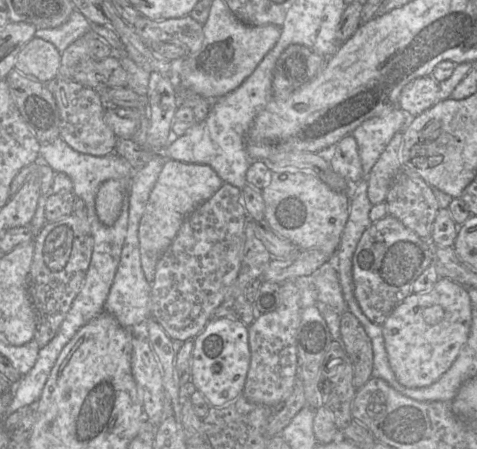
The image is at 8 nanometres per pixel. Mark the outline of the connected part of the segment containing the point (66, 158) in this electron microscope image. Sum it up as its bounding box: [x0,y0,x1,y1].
[39,137,135,203]

